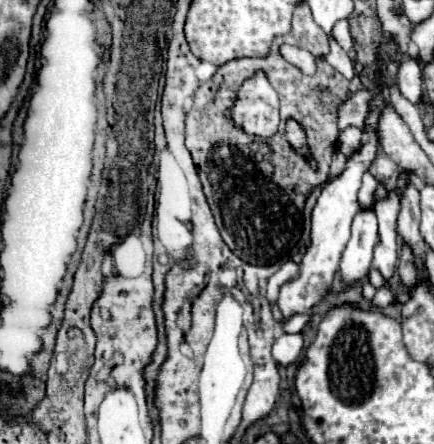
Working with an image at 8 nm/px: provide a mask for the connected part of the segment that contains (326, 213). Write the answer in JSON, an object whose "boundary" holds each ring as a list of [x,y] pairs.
{"boundary":[[[385,34],[383,42],[379,44],[379,70],[377,70],[377,90],[369,102],[369,110],[367,110],[367,118],[365,118],[365,128],[363,132],[367,134],[367,142],[361,144],[359,150],[355,150],[349,158],[347,164],[343,168],[343,172],[335,178],[329,178],[323,186],[323,192],[313,208],[313,218],[311,218],[311,246],[307,248],[303,260],[299,262],[299,276],[285,282],[281,286],[279,292],[279,310],[283,312],[283,316],[293,316],[293,314],[303,314],[309,312],[331,288],[333,276],[337,272],[339,266],[339,258],[343,254],[343,248],[349,240],[349,232],[351,232],[351,220],[353,216],[359,212],[359,188],[361,188],[361,178],[365,172],[369,172],[369,168],[373,166],[375,158],[377,158],[377,150],[381,146],[381,138],[379,138],[379,118],[383,114],[383,108],[387,104],[387,96],[385,96],[385,76],[383,70],[389,62],[397,62],[397,52],[399,52],[399,44],[395,44],[395,36]]]}

